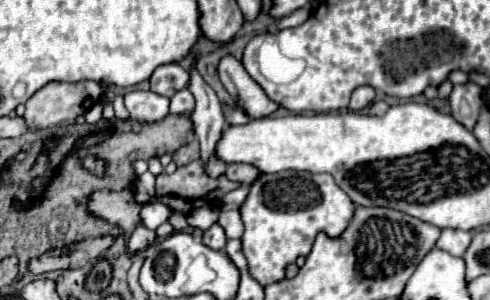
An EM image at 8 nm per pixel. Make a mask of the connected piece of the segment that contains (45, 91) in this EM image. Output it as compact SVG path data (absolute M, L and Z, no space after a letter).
M83 80L83 82L49 82L41 90L37 90L27 102L25 102L25 122L31 128L53 128L59 122L71 122L77 116L85 114L95 102L99 102L103 90L99 88L97 82L93 80Z

